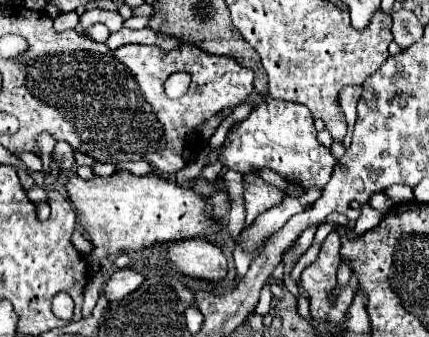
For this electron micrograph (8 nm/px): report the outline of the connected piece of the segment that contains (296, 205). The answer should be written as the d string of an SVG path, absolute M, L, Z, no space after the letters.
M306 189L300 197L286 195L280 205L274 205L272 209L258 215L258 219L248 229L242 231L238 243L242 243L246 249L254 249L256 245L262 245L264 239L270 237L272 233L276 233L278 229L282 229L282 225L286 225L286 221L292 215L310 207L320 197L320 193L322 193L322 189Z

